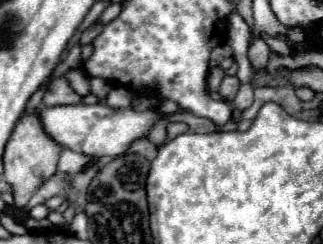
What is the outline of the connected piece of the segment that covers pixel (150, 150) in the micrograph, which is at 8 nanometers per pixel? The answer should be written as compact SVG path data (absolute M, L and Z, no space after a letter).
M140 138L140 140L136 140L134 144L130 144L130 148L128 148L124 154L140 154L140 156L152 160L152 158L156 156L156 146L154 146L150 140Z

